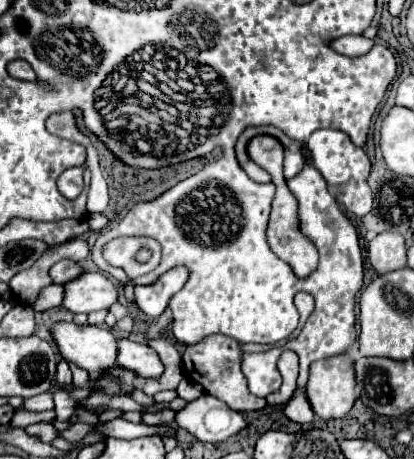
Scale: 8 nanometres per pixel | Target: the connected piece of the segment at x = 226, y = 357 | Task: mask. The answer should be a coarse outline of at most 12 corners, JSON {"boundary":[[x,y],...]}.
{"boundary":[[209,335],[187,345],[185,377],[235,411],[267,405],[241,371],[247,351],[273,345],[239,344]]}

